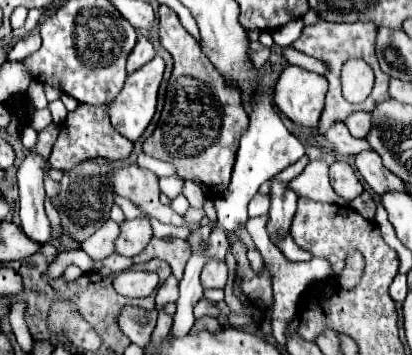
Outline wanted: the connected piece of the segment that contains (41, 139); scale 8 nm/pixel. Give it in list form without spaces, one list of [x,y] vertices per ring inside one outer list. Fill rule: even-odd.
[[[51,123],[47,128],[38,132],[37,143],[33,151],[43,158],[45,165],[49,164],[48,159],[58,135],[59,127],[54,123]]]

